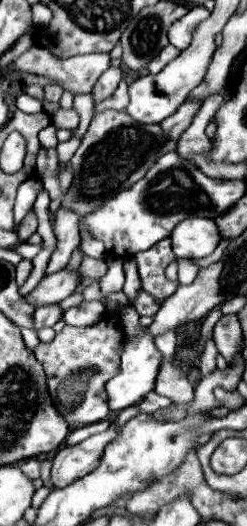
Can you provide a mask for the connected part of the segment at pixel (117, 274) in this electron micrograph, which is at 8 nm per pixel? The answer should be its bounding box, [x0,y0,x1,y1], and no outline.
[100,256,124,296]

